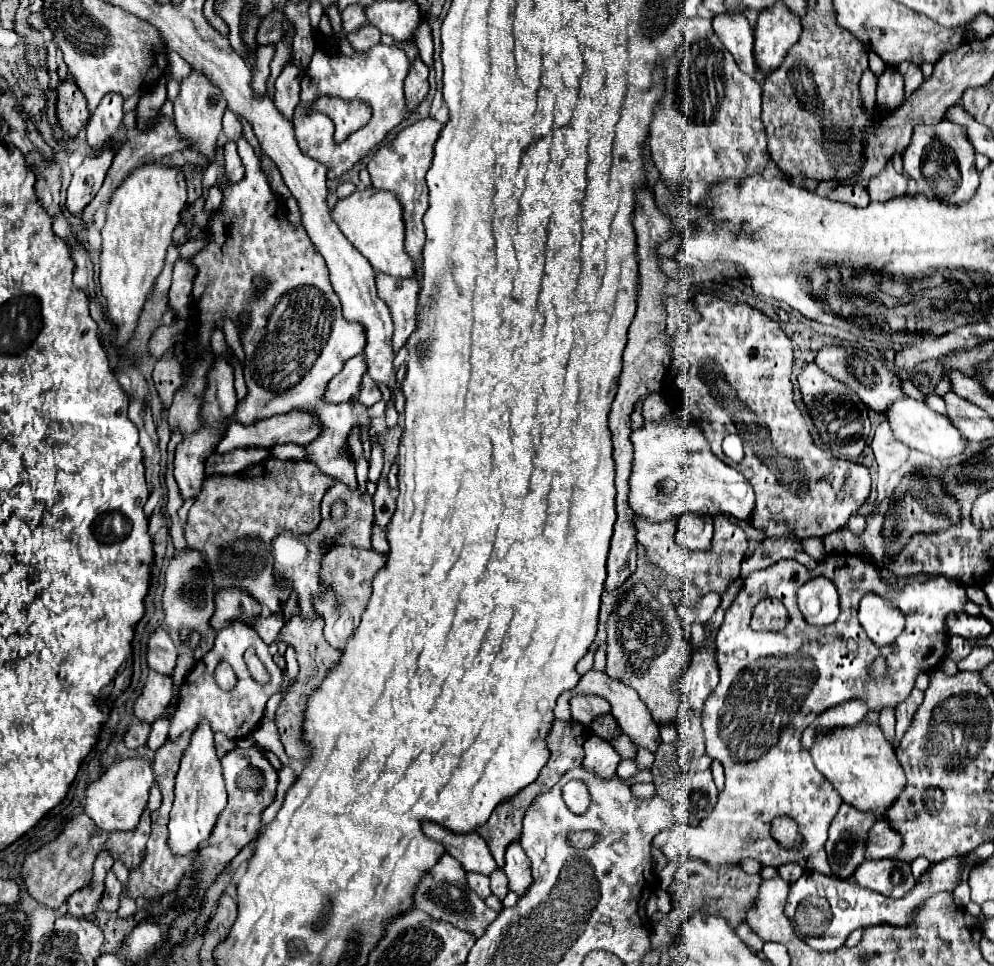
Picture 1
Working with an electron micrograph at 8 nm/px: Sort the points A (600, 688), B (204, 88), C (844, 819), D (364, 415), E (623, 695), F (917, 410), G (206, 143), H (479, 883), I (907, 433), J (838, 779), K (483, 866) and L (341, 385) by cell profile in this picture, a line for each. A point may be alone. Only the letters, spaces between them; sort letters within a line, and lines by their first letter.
A E
B G
C
D
F I
H
J
K
L

